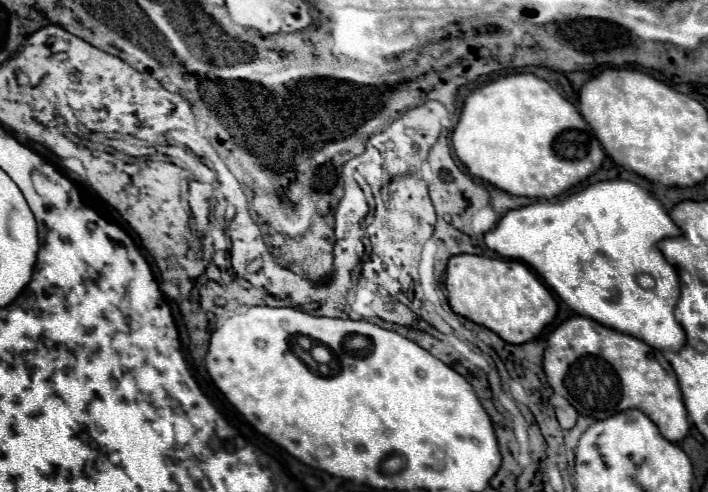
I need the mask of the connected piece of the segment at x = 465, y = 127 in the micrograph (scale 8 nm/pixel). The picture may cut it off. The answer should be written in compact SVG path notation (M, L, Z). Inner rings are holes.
M530 73L506 75L472 91L452 133L452 145L470 175L532 199L562 195L590 177L604 161L602 145L576 107Z

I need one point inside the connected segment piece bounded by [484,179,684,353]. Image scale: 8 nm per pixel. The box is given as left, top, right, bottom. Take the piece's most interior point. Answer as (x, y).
(590, 249)

